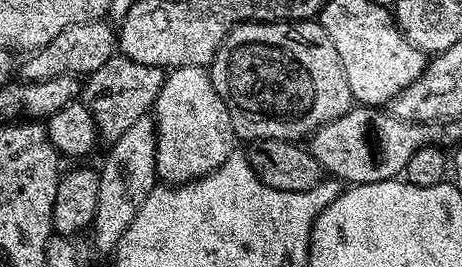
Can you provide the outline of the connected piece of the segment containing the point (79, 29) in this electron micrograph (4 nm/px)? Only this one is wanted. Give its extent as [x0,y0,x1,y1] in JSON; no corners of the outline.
[18,18,118,83]

